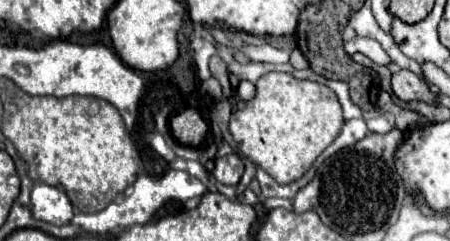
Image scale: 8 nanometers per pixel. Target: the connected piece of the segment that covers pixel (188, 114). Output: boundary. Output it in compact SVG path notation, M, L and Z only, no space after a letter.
M185 107L185 109L179 109L173 117L171 117L171 133L173 137L181 143L181 145L187 145L187 147L199 147L207 133L209 133L209 125L205 123L205 119L199 115L197 109L193 107Z

